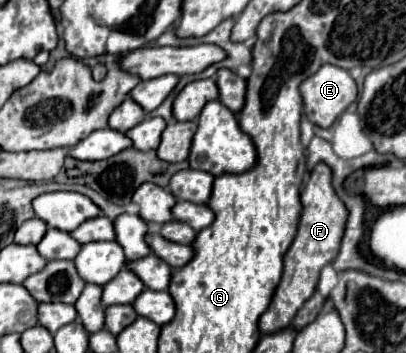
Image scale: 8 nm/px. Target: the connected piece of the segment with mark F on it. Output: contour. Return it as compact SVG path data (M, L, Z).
M319 163L311 171L309 183L305 185L305 189L301 193L301 205L303 205L303 209L301 209L295 239L293 239L289 251L283 257L281 283L277 287L275 295L273 295L273 301L271 301L269 309L259 319L259 329L261 329L261 333L267 333L267 335L283 331L291 325L295 313L315 293L321 269L327 263L331 263L339 253L339 243L341 243L341 237L343 237L345 219L347 219L347 209L331 187L331 171L329 171L327 165Z

